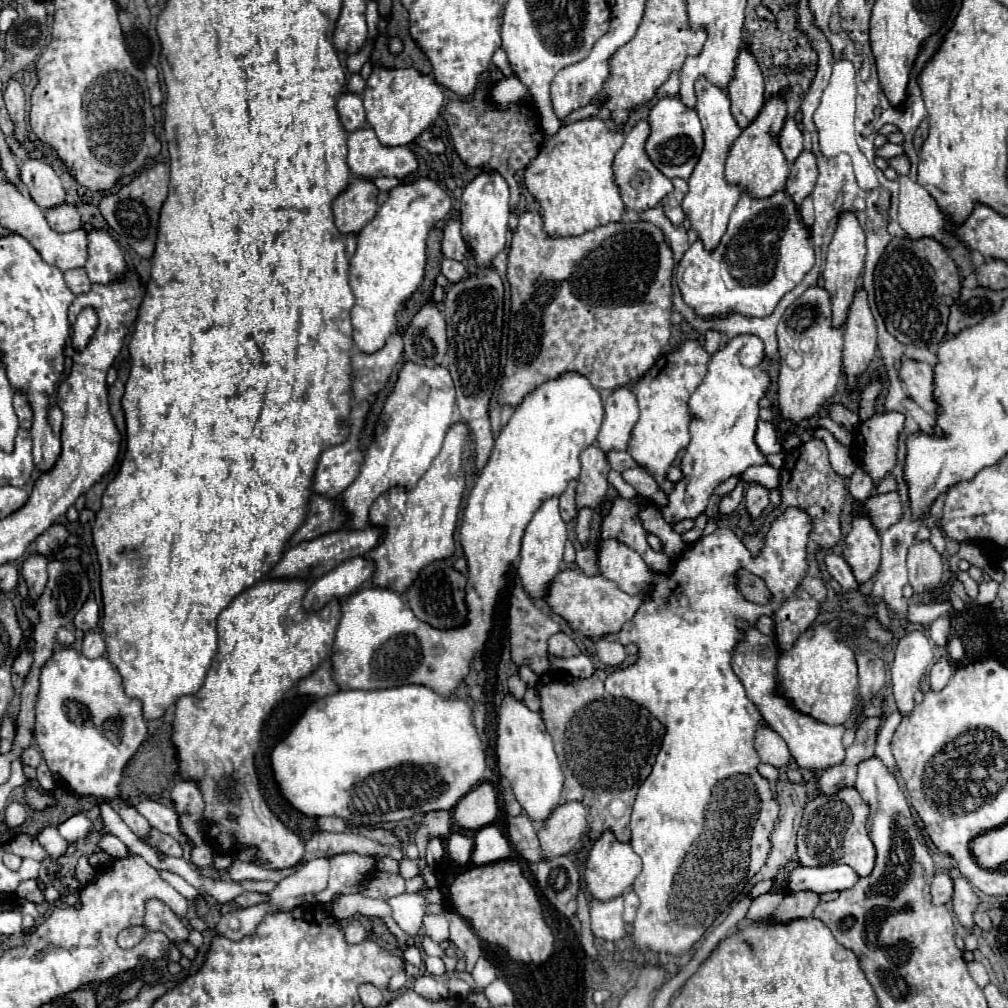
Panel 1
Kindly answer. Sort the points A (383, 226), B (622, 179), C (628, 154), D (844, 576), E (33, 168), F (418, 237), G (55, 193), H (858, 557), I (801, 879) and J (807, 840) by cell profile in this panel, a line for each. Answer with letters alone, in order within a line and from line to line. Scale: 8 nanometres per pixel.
A F
B C
D
E G
H
I
J

